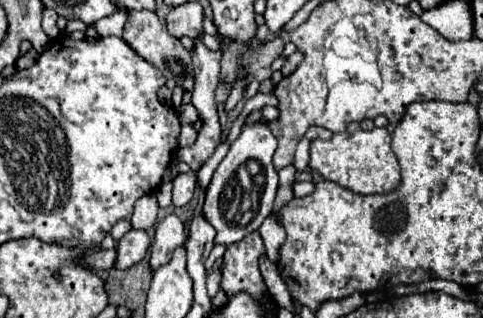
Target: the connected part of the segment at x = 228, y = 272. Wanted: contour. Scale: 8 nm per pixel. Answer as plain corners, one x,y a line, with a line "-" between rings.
257,231
227,247
227,253
223,257
223,279
221,279
221,289
227,295
247,291
255,299
261,299
261,295
267,291
257,267
257,259
263,251
265,247

